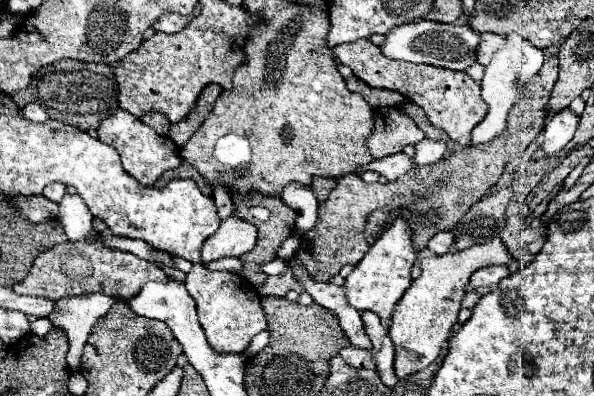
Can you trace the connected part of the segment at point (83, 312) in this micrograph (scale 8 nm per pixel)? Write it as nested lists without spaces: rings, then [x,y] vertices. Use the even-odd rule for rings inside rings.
[[[90,293],[84,297],[66,297],[64,301],[56,301],[56,313],[52,313],[48,319],[66,331],[66,337],[70,341],[66,359],[71,371],[78,371],[80,367],[82,349],[92,325],[104,317],[116,301],[116,297],[108,297],[104,293]]]

